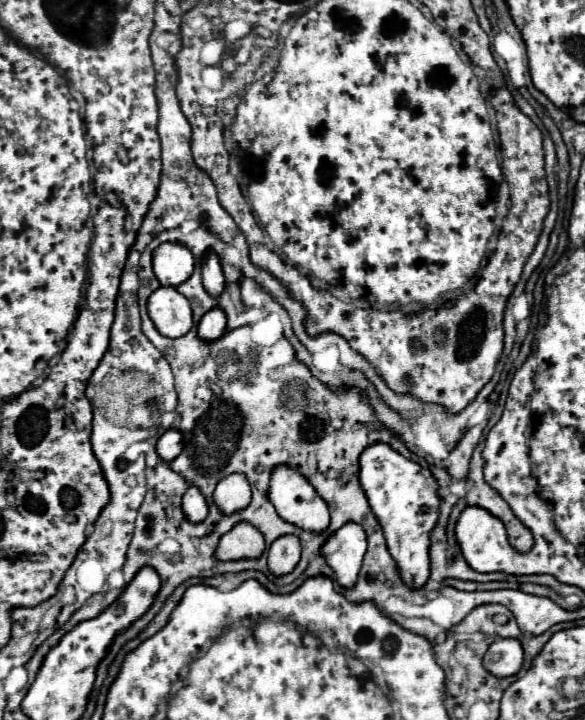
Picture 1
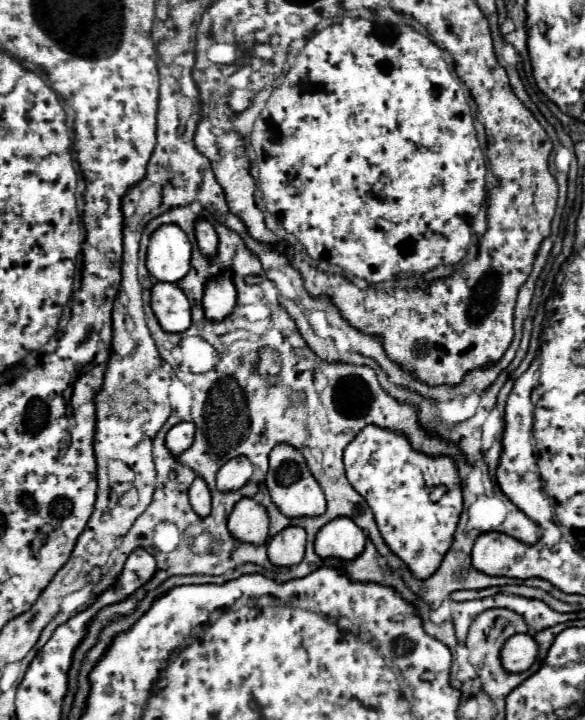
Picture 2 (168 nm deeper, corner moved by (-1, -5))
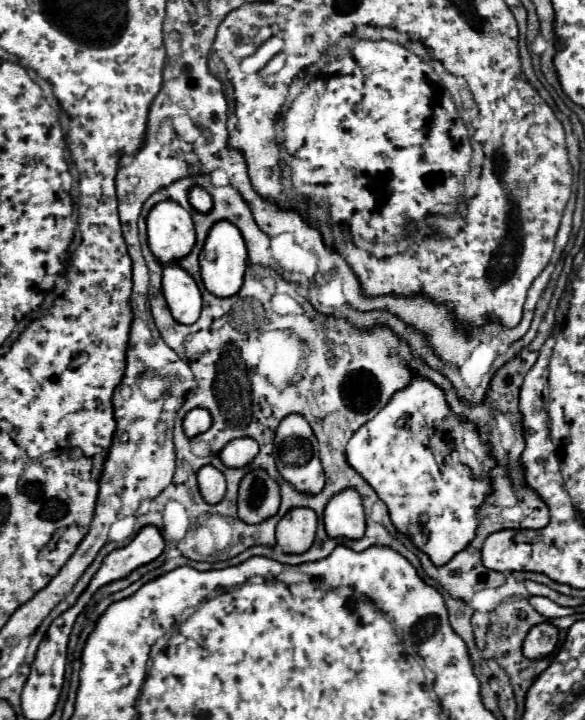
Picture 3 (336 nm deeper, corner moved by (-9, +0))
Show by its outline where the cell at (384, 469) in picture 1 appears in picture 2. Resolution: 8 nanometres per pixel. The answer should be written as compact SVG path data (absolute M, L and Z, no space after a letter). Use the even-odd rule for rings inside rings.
M376 425L358 431L344 449L344 467L349 483L374 511L386 545L410 567L414 577L428 579L454 543L458 519L464 509L456 467L414 451L406 435ZM436 485L444 485L446 489L434 501L430 493Z

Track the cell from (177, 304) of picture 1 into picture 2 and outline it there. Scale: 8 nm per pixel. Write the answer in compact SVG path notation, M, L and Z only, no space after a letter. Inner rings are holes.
M156 283L152 287L152 311L168 333L182 333L190 327L190 303L176 283Z

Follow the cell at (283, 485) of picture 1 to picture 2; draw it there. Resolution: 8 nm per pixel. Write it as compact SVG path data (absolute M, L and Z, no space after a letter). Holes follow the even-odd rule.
M280 443L280 447L274 447L270 451L270 469L266 475L266 487L272 495L272 501L286 517L304 517L304 515L312 517L322 515L326 511L326 499L322 487L308 471L302 451L296 451L296 447L288 443Z

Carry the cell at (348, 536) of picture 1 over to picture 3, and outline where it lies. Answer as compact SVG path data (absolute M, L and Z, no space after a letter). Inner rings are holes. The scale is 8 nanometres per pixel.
M356 490L336 494L324 510L324 528L330 538L360 540L364 536L364 508Z

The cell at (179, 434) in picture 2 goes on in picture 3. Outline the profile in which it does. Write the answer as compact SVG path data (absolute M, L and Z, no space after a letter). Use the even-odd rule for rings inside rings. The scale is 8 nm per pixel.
M194 408L192 412L186 414L182 428L184 428L184 434L186 434L188 438L196 438L198 434L206 432L206 430L210 428L210 424L212 424L212 418L210 418L208 410L204 410L204 408Z

